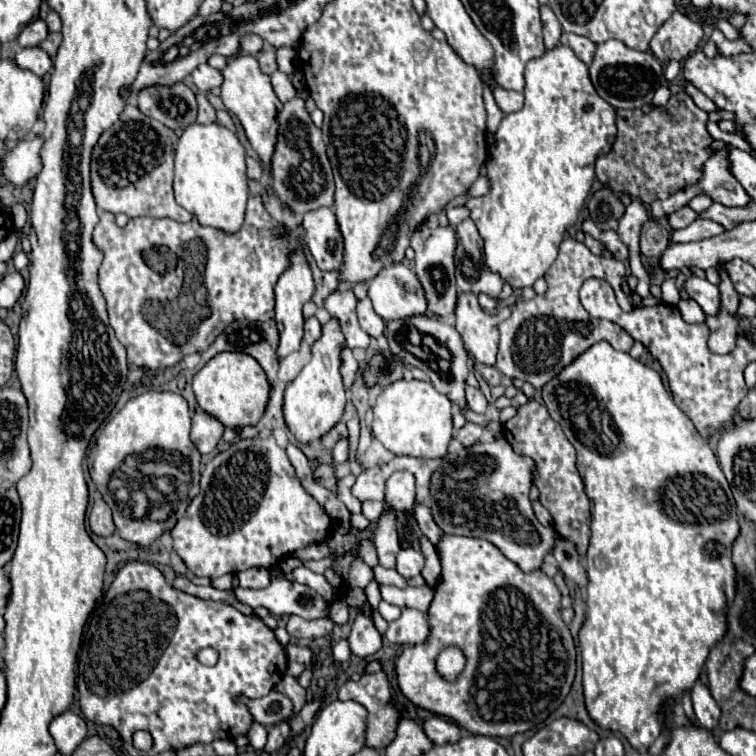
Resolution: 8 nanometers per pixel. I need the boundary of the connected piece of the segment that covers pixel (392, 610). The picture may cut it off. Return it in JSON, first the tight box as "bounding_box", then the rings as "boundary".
{"bounding_box":[378,602,400,622],"boundary":[[[380,602],[378,612],[380,612],[380,614],[382,614],[382,618],[384,618],[384,620],[388,620],[388,622],[392,622],[392,620],[396,620],[396,618],[400,616],[400,608],[396,608],[396,606],[388,604],[388,602]]]}

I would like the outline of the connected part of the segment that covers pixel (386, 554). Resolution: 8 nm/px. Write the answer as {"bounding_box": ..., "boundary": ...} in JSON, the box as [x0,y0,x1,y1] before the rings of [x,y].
{"bounding_box":[374,508,400,568],"boundary":[[[386,508],[384,516],[378,520],[374,544],[376,544],[376,550],[378,550],[380,566],[394,568],[396,554],[400,552],[400,536],[396,532],[396,516],[394,516],[392,508]]]}

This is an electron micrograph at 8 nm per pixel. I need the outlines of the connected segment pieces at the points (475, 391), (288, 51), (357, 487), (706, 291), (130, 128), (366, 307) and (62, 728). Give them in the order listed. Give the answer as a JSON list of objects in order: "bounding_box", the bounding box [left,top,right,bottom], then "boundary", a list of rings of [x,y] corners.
[{"bounding_box":[466,384,488,414],"boundary":[[[466,384],[466,404],[470,410],[474,410],[478,414],[484,414],[488,410],[488,402],[486,402],[484,394],[480,392],[480,388],[468,386],[468,384]]]},{"bounding_box":[276,48,296,74],"boundary":[[[278,48],[276,56],[278,56],[278,70],[284,74],[290,74],[294,70],[296,52],[292,48]]]},{"bounding_box":[352,470,392,502],"boundary":[[[378,470],[378,472],[362,472],[356,478],[356,484],[352,486],[352,494],[364,502],[364,500],[384,500],[384,482],[388,480],[392,472]]]},{"bounding_box":[684,276,720,314],"boundary":[[[690,276],[684,286],[686,286],[688,296],[692,300],[696,300],[706,314],[716,314],[716,310],[720,310],[718,286],[710,284],[706,278],[698,278],[698,276]]]},{"bounding_box":[90,102,192,222],"boundary":[[[134,102],[126,104],[120,118],[102,132],[92,150],[90,184],[98,210],[108,210],[112,214],[122,212],[128,218],[152,216],[190,222],[192,214],[176,204],[172,192],[176,142],[178,136],[174,130],[142,114]]]},{"bounding_box":[358,302,384,338],"boundary":[[[358,302],[358,320],[360,320],[360,328],[364,332],[368,332],[370,336],[378,338],[380,334],[384,334],[384,320],[372,310],[370,302]]]},{"bounding_box":[50,710,88,754],"boundary":[[[66,710],[50,722],[50,734],[54,736],[54,742],[62,754],[72,754],[74,748],[86,738],[88,730],[84,718]]]}]

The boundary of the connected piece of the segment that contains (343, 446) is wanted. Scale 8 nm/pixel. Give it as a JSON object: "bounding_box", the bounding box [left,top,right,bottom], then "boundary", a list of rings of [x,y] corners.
{"bounding_box":[332,440,348,466],"boundary":[[[340,440],[332,450],[332,466],[340,466],[348,460],[348,440]]]}

